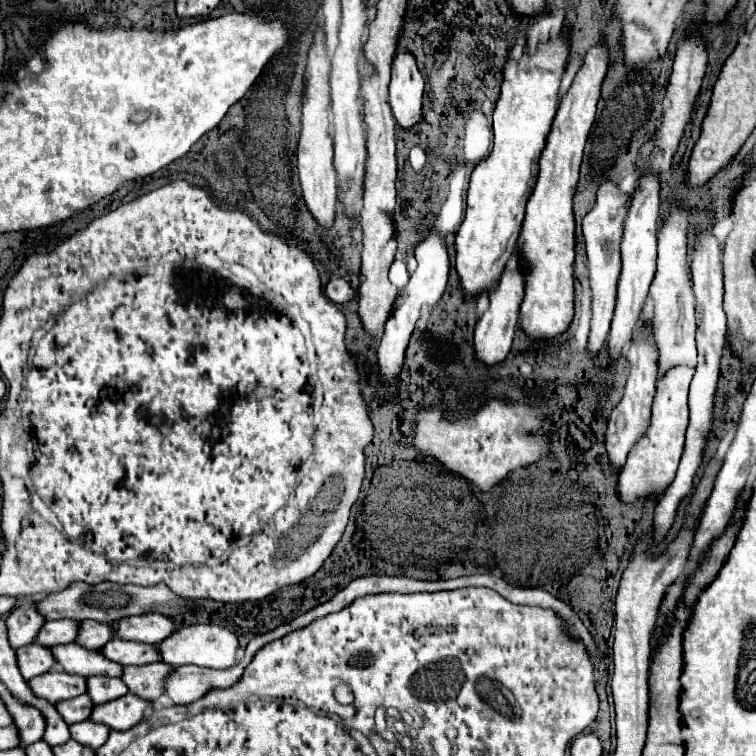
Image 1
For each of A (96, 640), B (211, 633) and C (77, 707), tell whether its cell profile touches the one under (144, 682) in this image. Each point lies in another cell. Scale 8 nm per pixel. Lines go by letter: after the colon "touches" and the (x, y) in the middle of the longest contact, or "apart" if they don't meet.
A: apart
B: touches (167, 663)
C: apart

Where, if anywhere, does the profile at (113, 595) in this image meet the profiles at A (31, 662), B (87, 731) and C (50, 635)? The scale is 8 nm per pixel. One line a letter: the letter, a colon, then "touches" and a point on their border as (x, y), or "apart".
A: apart
B: apart
C: touches (63, 618)

